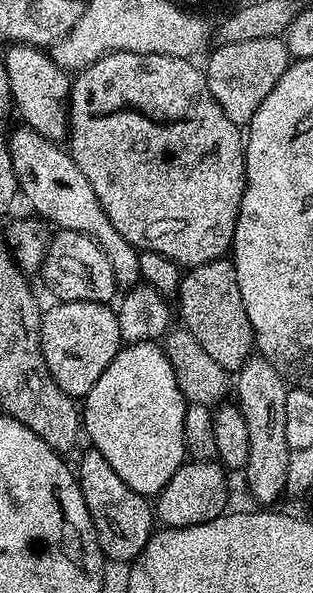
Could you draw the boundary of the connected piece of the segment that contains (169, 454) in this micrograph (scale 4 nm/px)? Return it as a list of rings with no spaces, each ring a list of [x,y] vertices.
[[[132,342],[124,345],[113,356],[109,368],[101,372],[101,380],[93,384],[87,397],[81,402],[81,426],[91,437],[90,445],[109,460],[113,472],[133,488],[133,492],[144,496],[157,496],[173,480],[173,472],[181,468],[187,458],[185,448],[185,412],[189,403],[183,397],[173,372],[166,349],[155,342]]]

